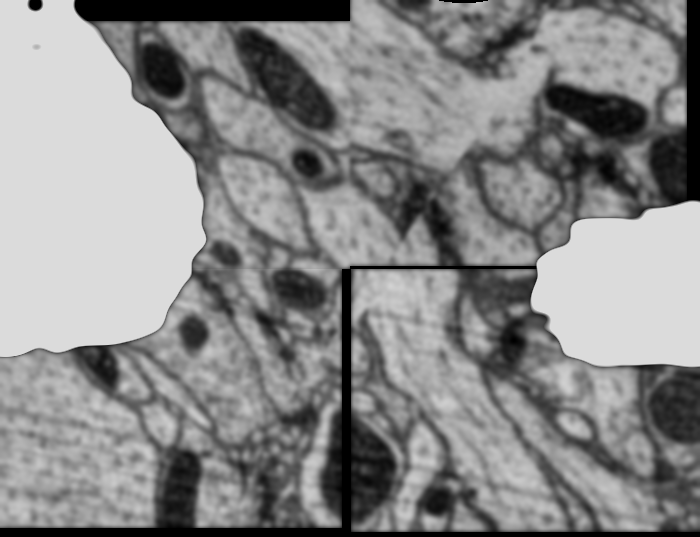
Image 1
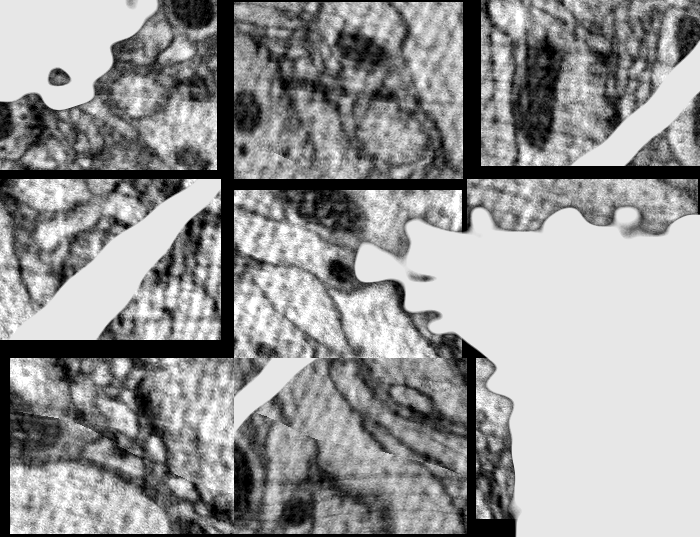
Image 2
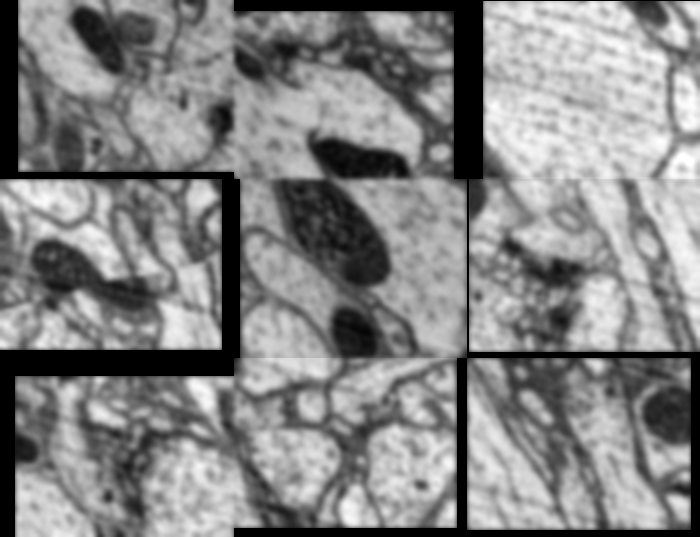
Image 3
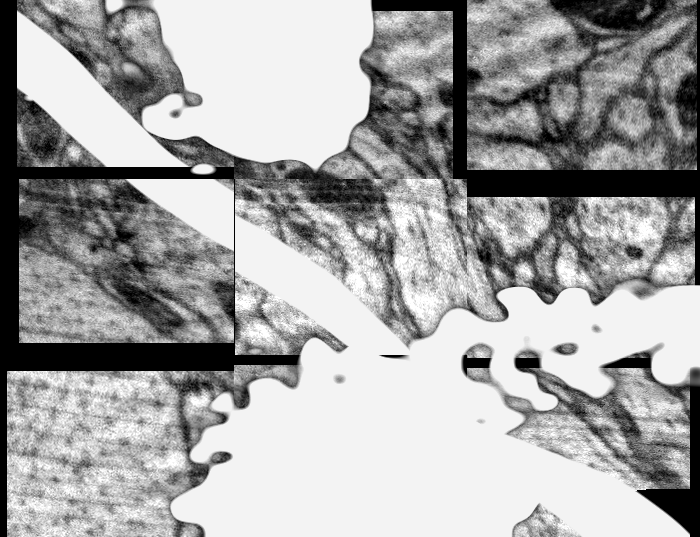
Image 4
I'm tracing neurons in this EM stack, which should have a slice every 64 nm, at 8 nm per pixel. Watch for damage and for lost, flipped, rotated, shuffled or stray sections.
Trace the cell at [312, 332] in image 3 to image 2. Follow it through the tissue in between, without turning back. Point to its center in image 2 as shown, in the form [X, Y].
[300, 296]

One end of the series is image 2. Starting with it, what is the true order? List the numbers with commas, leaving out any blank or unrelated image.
2, 1, 4, 3

